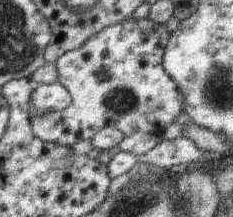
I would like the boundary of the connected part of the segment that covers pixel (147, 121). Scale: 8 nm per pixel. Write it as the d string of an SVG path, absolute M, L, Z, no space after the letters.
M148 17L140 20L130 18L106 27L91 36L81 47L64 52L56 59L55 65L56 72L59 72L58 82L71 93L70 104L63 111L43 113L37 113L31 104L29 117L34 136L47 143L60 143L71 147L78 140L90 140L96 132L108 126L120 130L125 136L140 130L155 134L164 132L183 110L183 98L179 88L162 66L169 36L166 24L151 21Z

